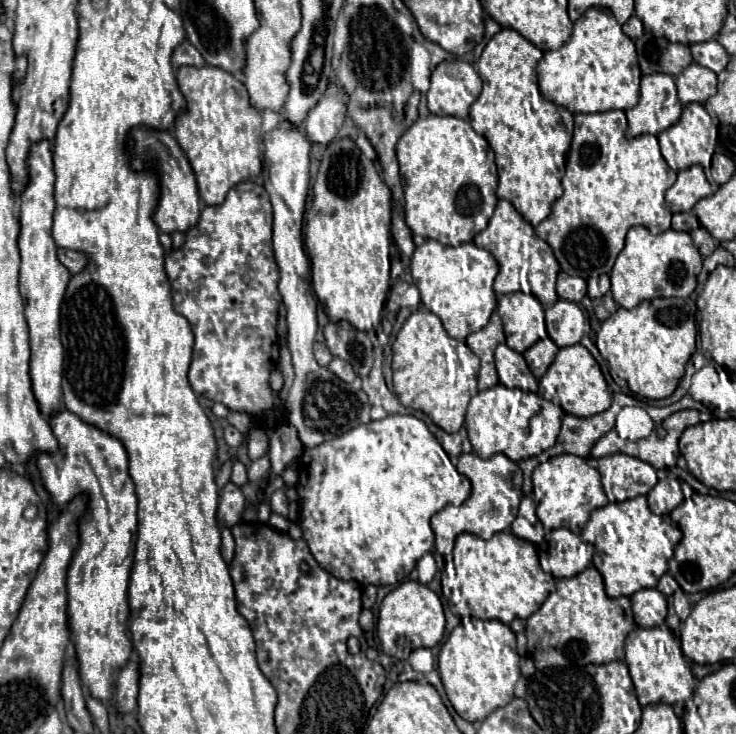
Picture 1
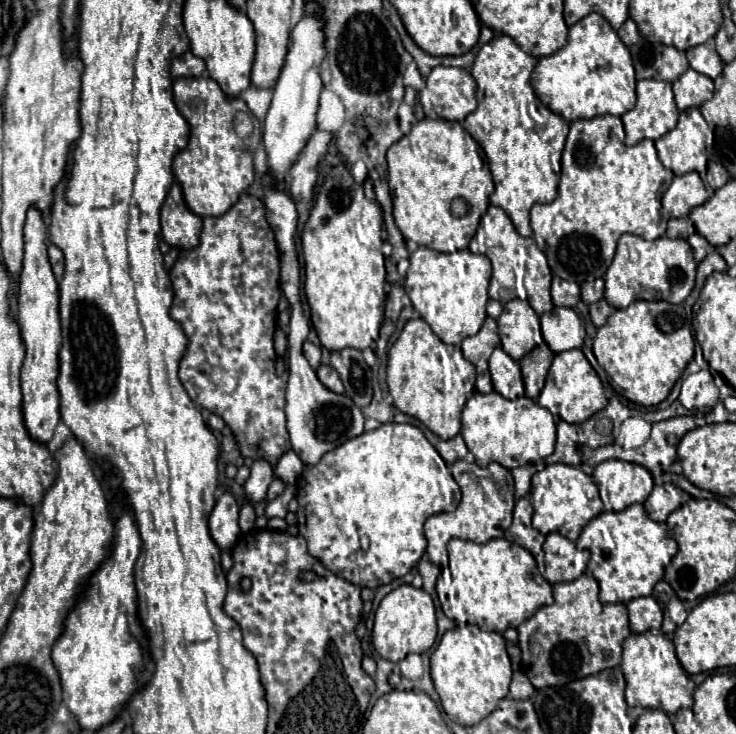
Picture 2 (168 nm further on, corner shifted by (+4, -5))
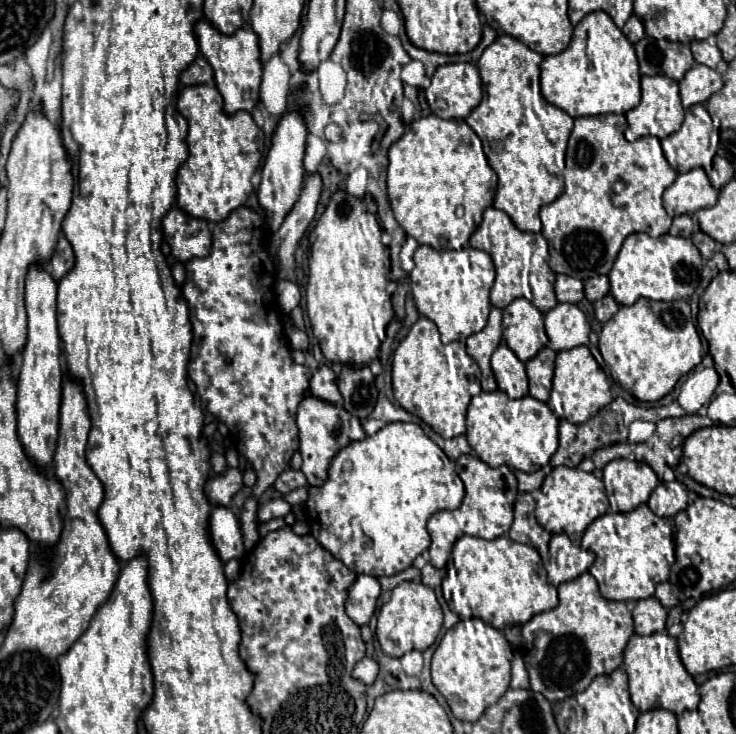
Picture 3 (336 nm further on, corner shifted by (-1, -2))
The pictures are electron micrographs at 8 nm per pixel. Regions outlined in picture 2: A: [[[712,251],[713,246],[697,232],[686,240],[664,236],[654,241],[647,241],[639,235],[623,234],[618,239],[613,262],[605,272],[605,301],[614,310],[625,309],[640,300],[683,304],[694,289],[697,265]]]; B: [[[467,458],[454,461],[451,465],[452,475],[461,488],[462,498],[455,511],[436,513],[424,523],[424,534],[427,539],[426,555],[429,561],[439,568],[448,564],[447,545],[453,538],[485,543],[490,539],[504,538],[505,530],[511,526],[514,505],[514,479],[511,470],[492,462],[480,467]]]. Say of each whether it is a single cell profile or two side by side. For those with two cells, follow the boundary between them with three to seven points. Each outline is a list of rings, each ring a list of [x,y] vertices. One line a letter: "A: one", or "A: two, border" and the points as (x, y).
A: two, border (686, 239), (692, 249), (693, 257), (698, 263)
B: one

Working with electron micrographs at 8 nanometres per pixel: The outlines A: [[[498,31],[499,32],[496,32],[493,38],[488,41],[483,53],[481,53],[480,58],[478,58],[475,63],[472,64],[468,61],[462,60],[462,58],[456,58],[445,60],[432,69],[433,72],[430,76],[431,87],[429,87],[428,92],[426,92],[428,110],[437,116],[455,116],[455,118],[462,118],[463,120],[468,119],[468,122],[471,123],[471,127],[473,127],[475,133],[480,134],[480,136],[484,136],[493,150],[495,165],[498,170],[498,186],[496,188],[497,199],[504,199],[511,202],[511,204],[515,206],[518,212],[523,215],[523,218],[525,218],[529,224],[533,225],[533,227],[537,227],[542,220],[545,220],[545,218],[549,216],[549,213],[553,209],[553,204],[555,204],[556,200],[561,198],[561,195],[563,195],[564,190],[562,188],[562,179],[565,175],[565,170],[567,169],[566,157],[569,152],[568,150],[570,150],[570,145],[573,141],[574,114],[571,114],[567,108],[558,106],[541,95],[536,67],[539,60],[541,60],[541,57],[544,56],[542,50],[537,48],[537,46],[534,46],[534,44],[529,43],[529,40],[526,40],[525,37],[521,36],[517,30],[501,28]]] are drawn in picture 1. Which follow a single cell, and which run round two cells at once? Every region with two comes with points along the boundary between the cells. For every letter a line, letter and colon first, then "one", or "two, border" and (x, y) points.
A: two, border (473, 64), (473, 68), (481, 80), (481, 91), (469, 106), (468, 118)

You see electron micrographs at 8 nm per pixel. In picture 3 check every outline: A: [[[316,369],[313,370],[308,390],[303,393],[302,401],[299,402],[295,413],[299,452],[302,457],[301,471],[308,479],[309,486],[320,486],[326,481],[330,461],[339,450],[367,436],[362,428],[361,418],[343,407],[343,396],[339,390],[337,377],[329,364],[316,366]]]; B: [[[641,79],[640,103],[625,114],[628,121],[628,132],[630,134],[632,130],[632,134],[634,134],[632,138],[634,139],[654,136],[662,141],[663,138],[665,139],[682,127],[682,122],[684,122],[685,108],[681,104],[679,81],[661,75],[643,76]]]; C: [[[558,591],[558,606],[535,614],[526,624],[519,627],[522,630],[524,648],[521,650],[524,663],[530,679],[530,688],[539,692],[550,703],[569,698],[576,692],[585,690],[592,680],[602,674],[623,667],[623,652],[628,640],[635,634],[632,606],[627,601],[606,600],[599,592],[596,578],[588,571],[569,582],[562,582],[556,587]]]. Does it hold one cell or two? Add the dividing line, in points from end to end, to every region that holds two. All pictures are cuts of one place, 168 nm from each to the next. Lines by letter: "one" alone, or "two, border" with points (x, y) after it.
A: two, border (308, 389), (318, 397), (342, 405)
B: one
C: one

